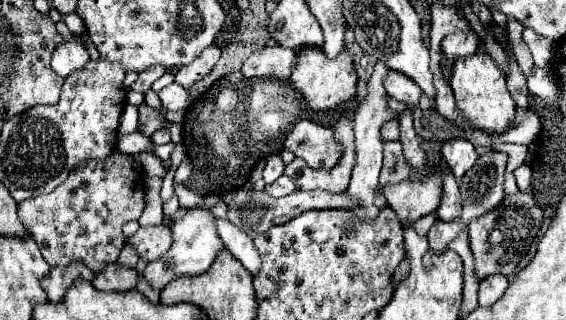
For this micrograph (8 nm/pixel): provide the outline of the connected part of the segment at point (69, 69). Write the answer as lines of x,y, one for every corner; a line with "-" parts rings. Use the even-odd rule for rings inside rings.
70,40
70,42
64,42
62,46
58,46
52,54
52,68
62,76
62,78
68,78
70,74
82,70
86,64
88,64
90,56
88,56
88,50
84,48
84,44
76,42
76,40

